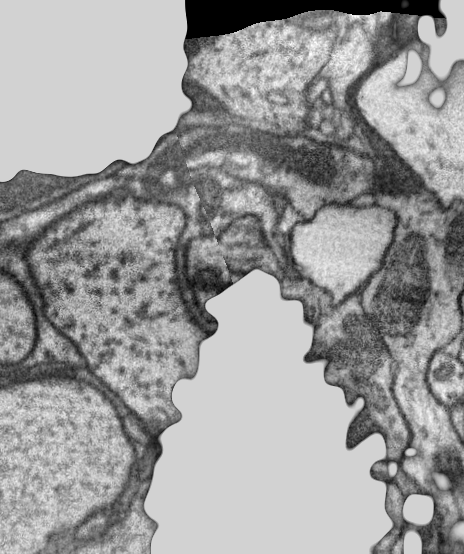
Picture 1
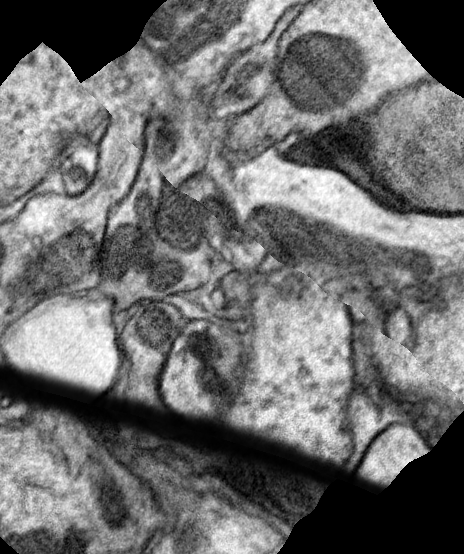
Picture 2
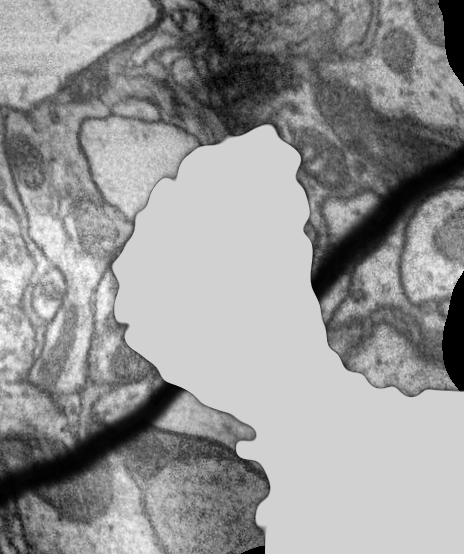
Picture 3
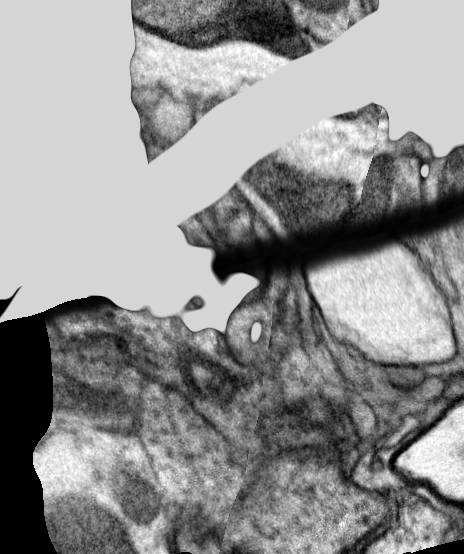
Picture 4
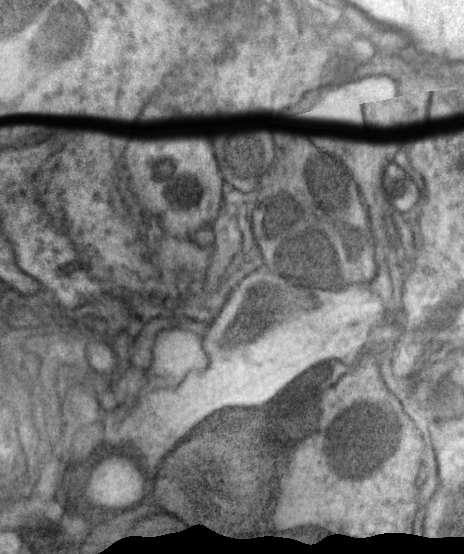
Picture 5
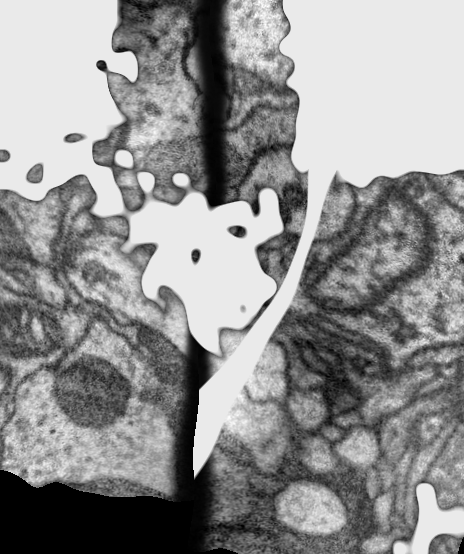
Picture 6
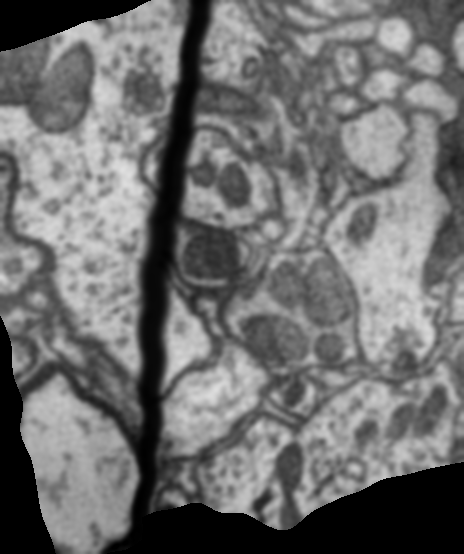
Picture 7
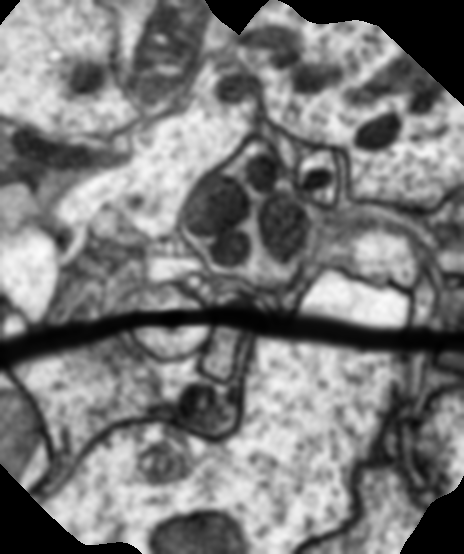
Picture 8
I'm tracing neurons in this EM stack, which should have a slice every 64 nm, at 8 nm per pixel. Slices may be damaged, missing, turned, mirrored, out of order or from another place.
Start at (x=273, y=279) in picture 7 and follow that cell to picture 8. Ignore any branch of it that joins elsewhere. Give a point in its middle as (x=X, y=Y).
(x=244, y=222)

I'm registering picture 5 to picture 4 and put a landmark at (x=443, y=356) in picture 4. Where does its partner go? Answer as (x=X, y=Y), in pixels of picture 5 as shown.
(x=379, y=80)

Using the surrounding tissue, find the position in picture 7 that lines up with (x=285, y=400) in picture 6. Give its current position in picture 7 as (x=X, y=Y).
(x=389, y=106)

